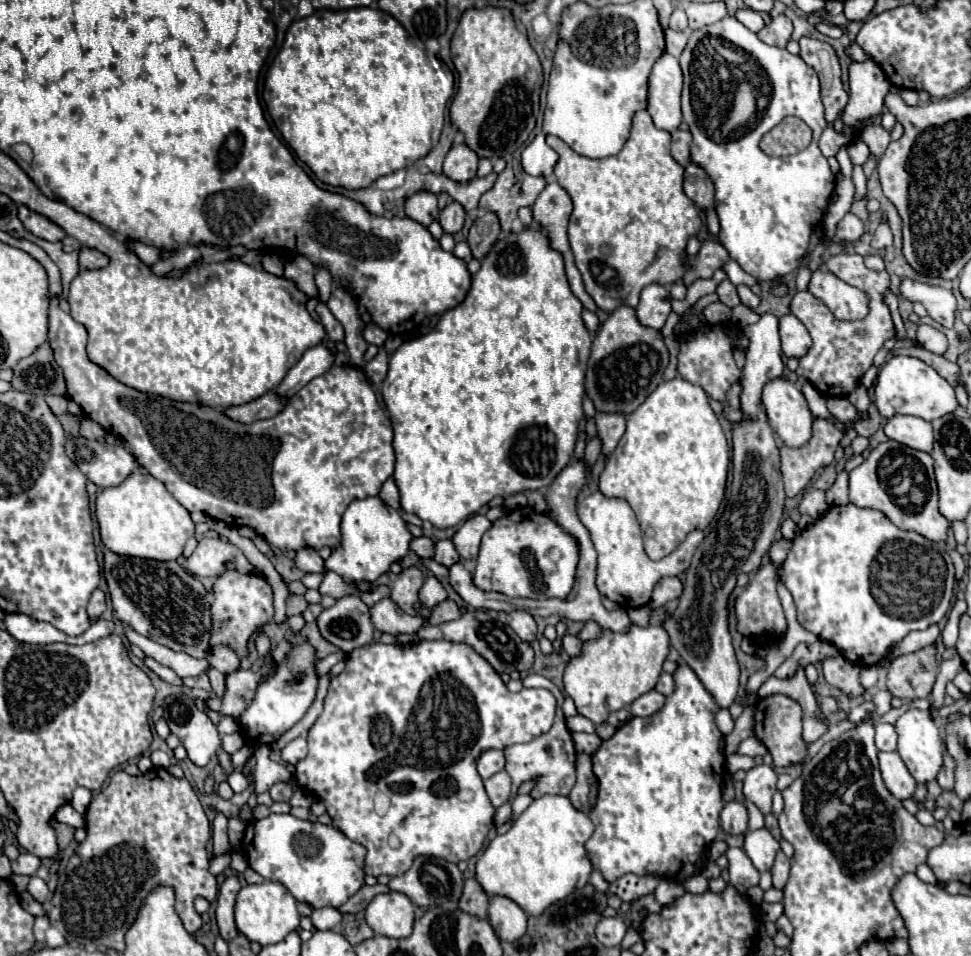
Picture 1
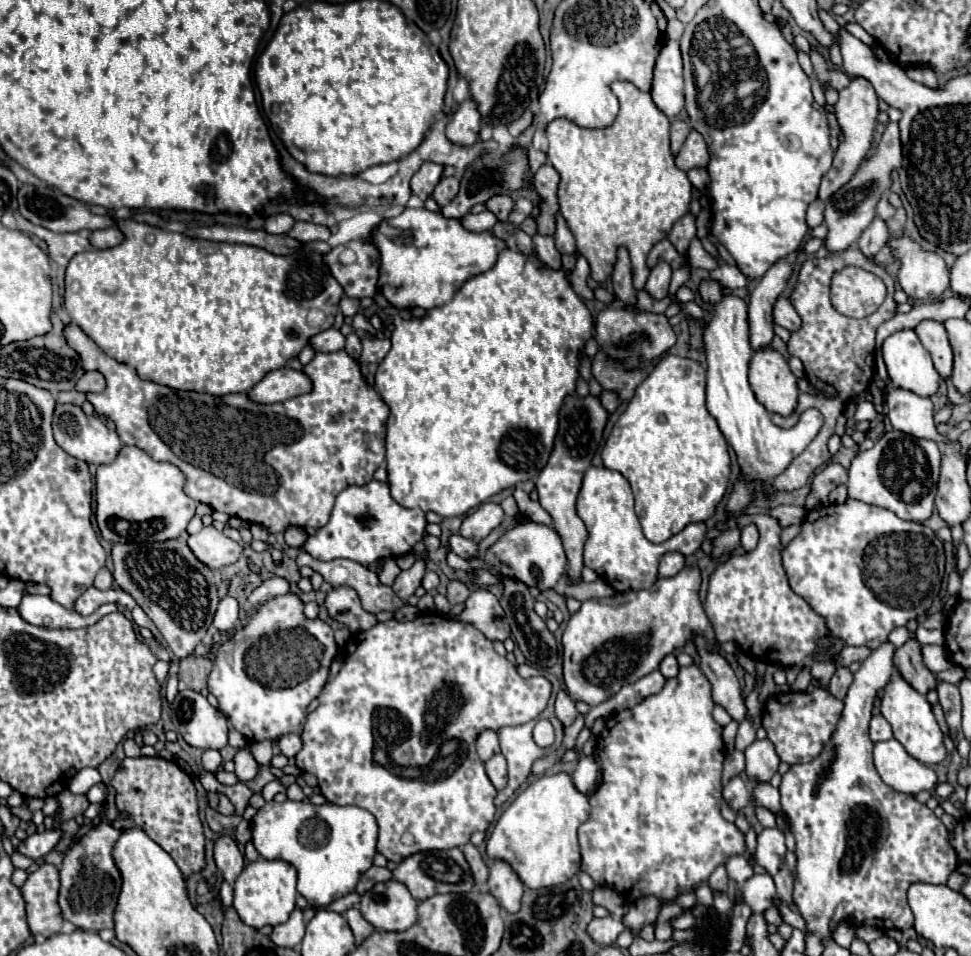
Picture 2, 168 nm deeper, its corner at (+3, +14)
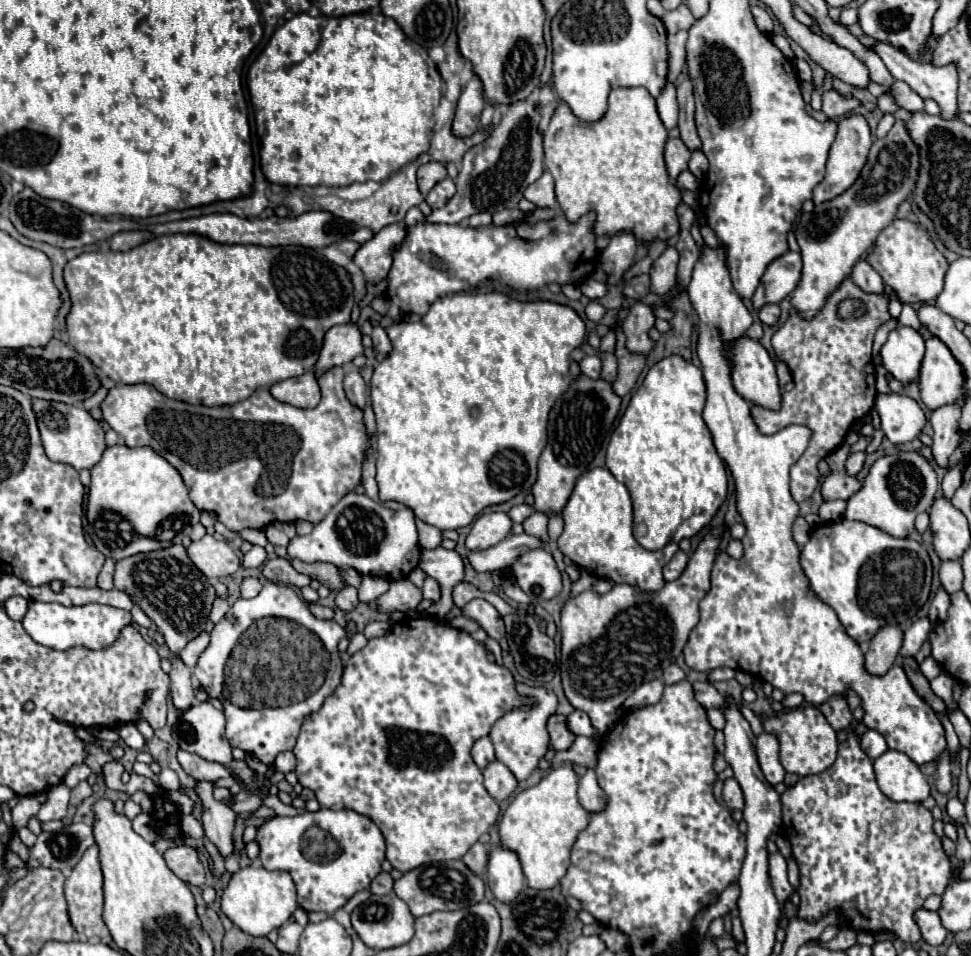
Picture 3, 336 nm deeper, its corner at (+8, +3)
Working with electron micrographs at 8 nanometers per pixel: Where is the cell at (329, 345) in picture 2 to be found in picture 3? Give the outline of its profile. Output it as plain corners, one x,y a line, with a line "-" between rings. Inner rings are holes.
356,322
338,324
330,328
324,338
324,348
316,362
314,374
322,376
324,372
328,372
328,368
344,366
346,362
352,362
362,352
364,352
364,346
362,346
362,334
358,324

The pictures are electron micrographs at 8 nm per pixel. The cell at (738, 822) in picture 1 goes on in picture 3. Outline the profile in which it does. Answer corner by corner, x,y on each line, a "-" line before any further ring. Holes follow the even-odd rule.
726,778
724,780
724,790
722,790
724,802
728,808
732,810
742,810
744,808
744,796
740,790
740,784
736,782
736,778

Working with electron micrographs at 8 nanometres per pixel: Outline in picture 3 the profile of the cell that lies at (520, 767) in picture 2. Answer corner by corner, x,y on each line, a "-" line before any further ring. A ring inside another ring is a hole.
516,684
516,690
522,698
534,698
536,704
530,710
522,710
522,708
512,708
508,710
492,728
490,738
494,742
496,748
496,758
500,762
504,762
518,780
526,780
538,766
538,760
544,758
548,744
550,744
550,736
546,730
548,718
556,712
558,700
556,694
546,690
546,688
530,688
526,684

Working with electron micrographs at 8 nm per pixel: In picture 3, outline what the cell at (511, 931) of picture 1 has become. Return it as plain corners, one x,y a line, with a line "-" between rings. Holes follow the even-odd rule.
496,844
490,852
486,880
492,894
500,902
512,902
526,884
516,852
504,848
502,844

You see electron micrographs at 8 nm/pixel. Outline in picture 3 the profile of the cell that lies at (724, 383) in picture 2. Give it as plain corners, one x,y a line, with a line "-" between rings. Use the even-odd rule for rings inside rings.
722,244
718,248
702,246
688,294
700,318
698,356
708,388
702,416
714,436
720,458
734,476
738,512
744,518
746,536
742,538
742,558
726,558
724,554
716,558
712,588
700,602
700,622
684,646
686,664
698,672
720,666
744,670
770,682
786,696
800,692
814,706
836,694
848,696
854,690
862,700
862,722
884,734
890,750
904,752
918,766
936,760
946,750
944,728
936,712
914,692
900,664
894,664
884,676
866,672
860,644
846,634
836,612
812,592
800,568
800,548
792,538
798,504
790,496
788,470
804,454
810,430
792,424
774,436
760,434
750,416
750,402
732,386
728,344
746,334
752,314
732,286

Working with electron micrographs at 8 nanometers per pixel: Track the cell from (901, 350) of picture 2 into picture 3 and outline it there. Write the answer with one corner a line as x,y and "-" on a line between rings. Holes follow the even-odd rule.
898,326
888,334
880,350
884,368
902,382
918,380
918,370
924,358
924,338
910,326

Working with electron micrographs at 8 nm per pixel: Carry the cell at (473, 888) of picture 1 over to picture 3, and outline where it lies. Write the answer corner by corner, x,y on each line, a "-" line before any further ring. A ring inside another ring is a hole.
476,842
466,854
464,854
464,864
474,872
474,874
482,874
486,870
488,864
488,844
480,844

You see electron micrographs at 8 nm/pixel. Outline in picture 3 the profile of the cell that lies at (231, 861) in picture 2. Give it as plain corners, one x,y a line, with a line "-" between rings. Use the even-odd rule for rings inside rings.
198,782
194,790
196,790
196,794
198,794
200,802
202,802
202,820
200,822
204,826
206,836
220,848
222,856
230,854
234,850
232,832
234,832
238,814
230,806
218,802
212,796
213,782

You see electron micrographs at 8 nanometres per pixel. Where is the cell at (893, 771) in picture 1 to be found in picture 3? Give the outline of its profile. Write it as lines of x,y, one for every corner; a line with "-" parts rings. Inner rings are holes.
886,750
874,760
874,772
880,790
892,802
924,802
930,796
928,780
904,752

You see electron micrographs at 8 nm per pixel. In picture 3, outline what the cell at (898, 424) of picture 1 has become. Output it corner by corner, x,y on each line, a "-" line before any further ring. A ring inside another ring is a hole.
878,394
874,408
880,416
880,428
892,444
912,442
926,424
922,408
904,394

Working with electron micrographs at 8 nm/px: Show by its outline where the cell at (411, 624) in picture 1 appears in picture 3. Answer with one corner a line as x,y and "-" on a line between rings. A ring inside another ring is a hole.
292,560
292,566
302,572
302,574
308,574
310,578
316,578
320,584
328,586
330,590
340,590
344,588
344,582
340,578
340,572
334,564
328,564
328,562
320,562
320,564
304,564
302,560

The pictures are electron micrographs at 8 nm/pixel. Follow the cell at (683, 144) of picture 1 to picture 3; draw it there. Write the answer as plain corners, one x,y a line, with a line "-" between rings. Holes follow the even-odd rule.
668,138
666,150
664,150
664,158
666,158
668,176
670,176
670,180
674,182
674,180
678,178
678,174
688,168
690,150
686,148
686,144
684,144
680,138

